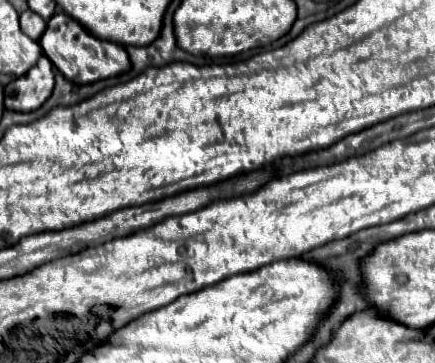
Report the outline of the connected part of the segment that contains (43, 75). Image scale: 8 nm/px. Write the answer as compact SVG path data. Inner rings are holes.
M41 56L39 64L35 64L25 76L5 86L5 108L15 112L37 110L51 96L53 86L53 64L47 56Z

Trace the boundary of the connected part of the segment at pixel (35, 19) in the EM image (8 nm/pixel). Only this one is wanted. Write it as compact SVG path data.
M27 10L21 14L21 30L31 38L31 40L39 40L43 30L45 30L45 20L41 16L37 16L33 10Z

